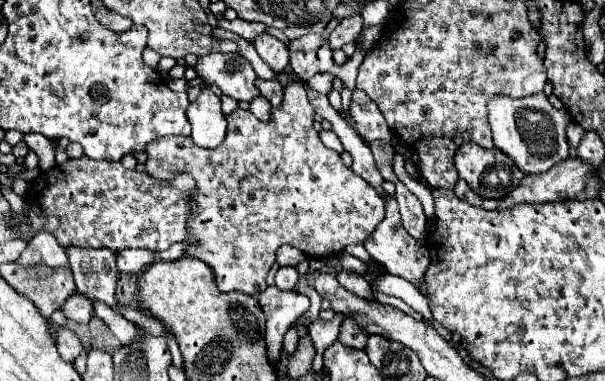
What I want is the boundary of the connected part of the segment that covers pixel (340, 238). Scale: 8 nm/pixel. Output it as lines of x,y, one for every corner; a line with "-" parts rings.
292,82
284,88
284,106
282,108
272,108
272,120
270,122
260,122
250,110
234,110
230,116
226,116
228,120
228,134
226,134
226,142
220,144
220,148
214,148
214,150
208,150
208,148
200,148
196,146
190,138
186,136
164,136
164,138
158,138
156,142
150,142
148,144
148,162
146,162
146,172
150,172
154,178
158,176
164,176
164,178
170,178
172,174
176,172
188,172
194,176
196,184
198,184
198,190
196,190
196,210
194,210
194,216
192,216
192,222
188,222
188,234
194,236
200,246
198,248
190,248
188,250
188,256
194,256
202,262
206,262
214,274
216,274
216,284
222,292
230,292
230,290
236,290
236,292
244,292
244,294
250,294
250,296
258,296
260,292
264,292
268,288
266,284
266,276
276,260
276,250
282,246
282,244
290,244
298,250
302,250
308,258
330,258
338,252
342,252
346,246
350,244
362,244
370,234
372,230
380,224
380,220
384,218
384,202
382,198
378,196
378,192
366,182
362,180
360,176
356,176
352,172
352,168
344,166
342,158
338,152
326,148
320,138
318,138
318,132
312,128
314,124
314,108
310,106
308,98
306,98
306,90
302,86
302,82

